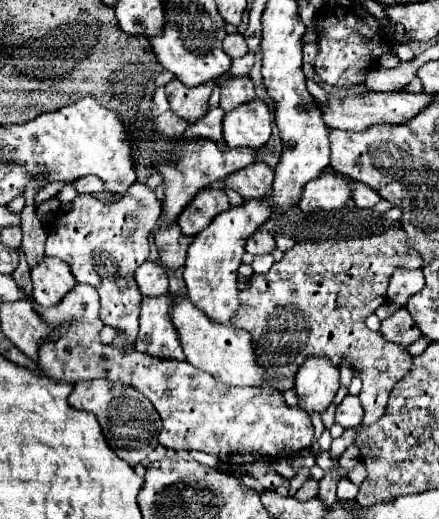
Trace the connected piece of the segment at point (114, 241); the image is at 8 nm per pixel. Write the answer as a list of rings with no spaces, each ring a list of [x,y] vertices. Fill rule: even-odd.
[[[133,183],[127,193],[111,205],[103,205],[91,195],[77,195],[67,213],[57,213],[53,217],[53,225],[51,221],[45,223],[45,255],[65,261],[77,283],[87,283],[97,289],[101,301],[101,321],[115,327],[127,343],[133,343],[137,337],[143,299],[141,293],[137,293],[133,273],[149,257],[149,233],[157,229],[159,215],[161,201],[155,197],[153,189]]]

